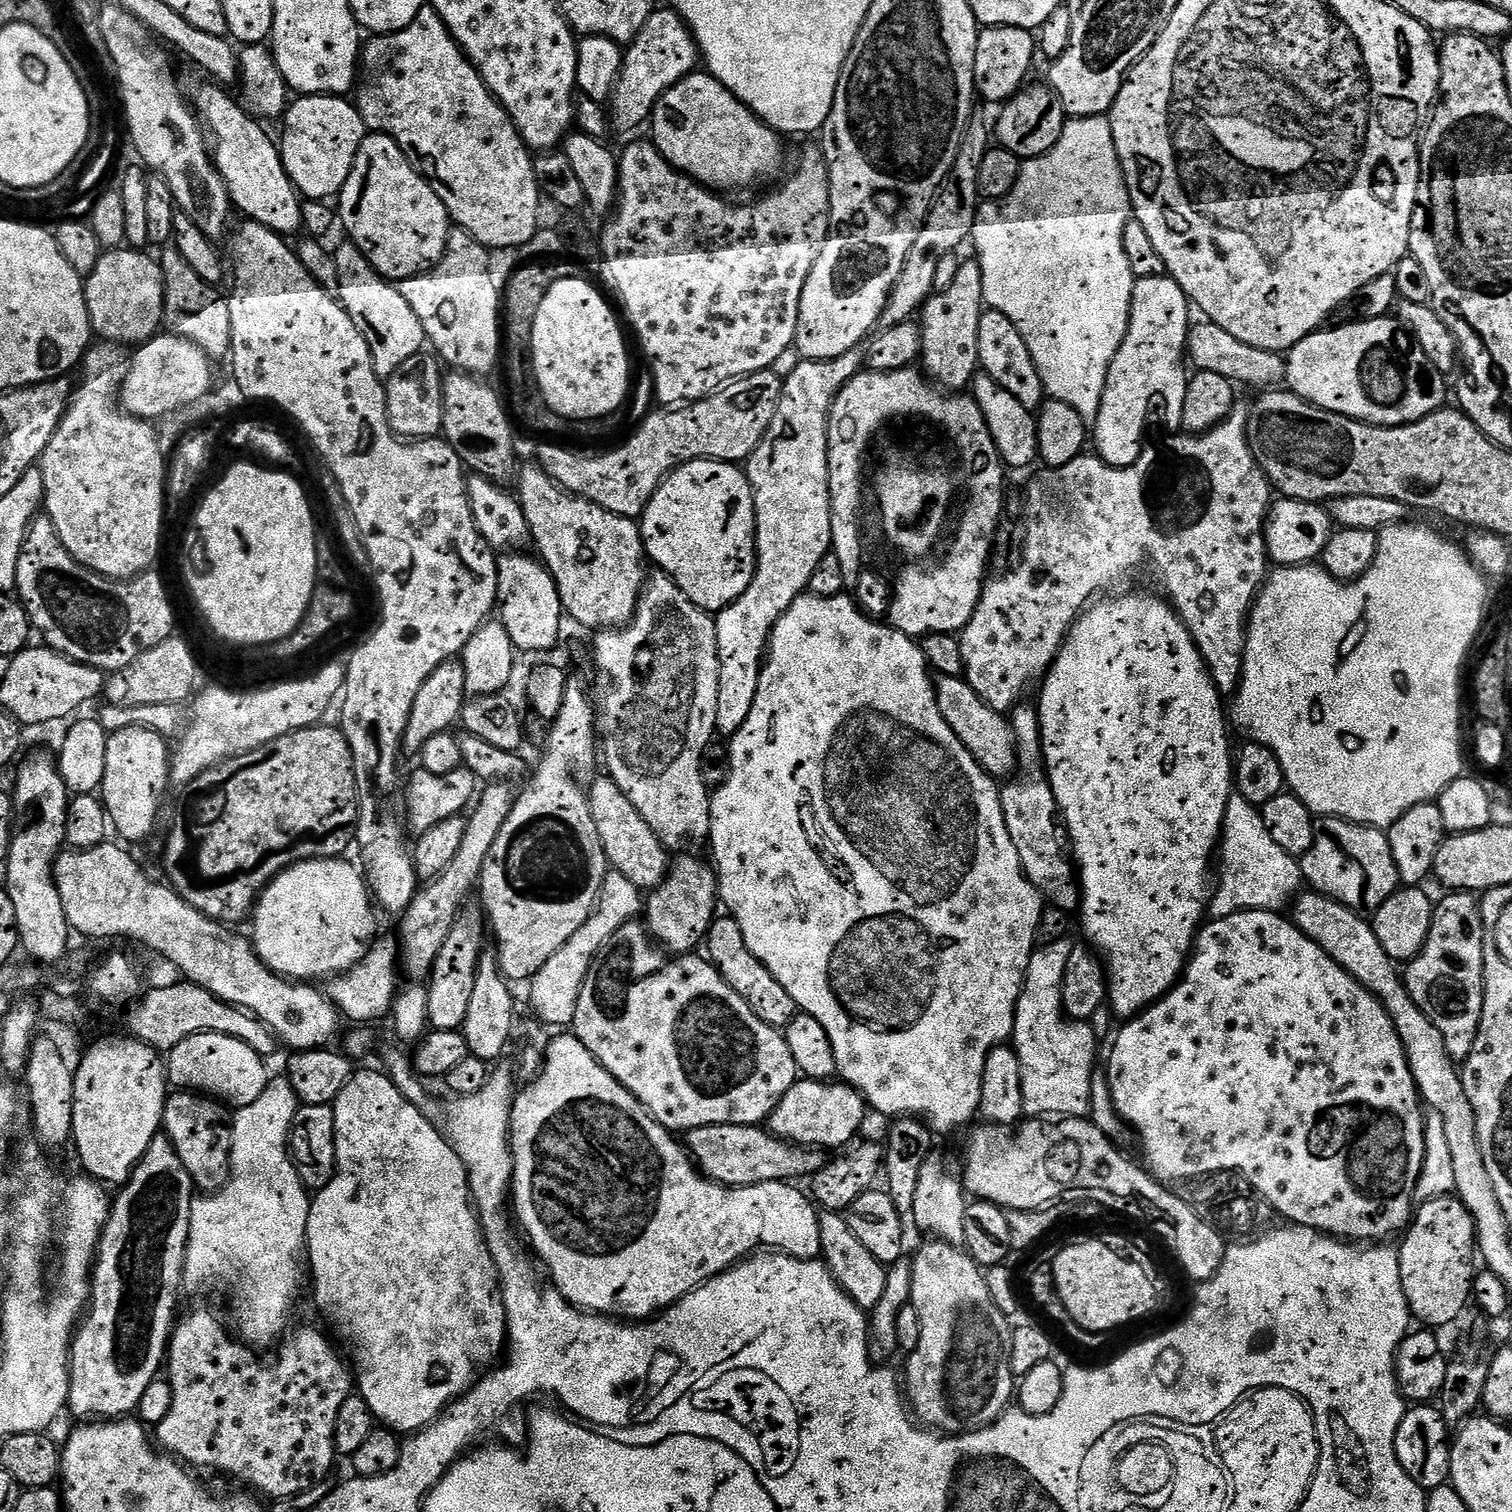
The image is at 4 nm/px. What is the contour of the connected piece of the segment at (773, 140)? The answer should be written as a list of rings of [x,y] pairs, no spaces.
[[[704,70],[680,80],[670,90],[661,94],[659,102],[652,110],[650,139],[672,167],[686,176],[691,176],[705,188],[732,194],[735,188],[752,188],[755,184],[764,184],[772,179],[784,166],[784,144],[781,133],[773,130],[769,124],[758,119],[742,101],[722,82],[718,82]]]

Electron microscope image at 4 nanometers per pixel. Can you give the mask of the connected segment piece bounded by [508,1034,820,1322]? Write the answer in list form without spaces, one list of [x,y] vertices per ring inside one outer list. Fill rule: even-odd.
[[[575,1034],[556,1036],[548,1044],[548,1053],[542,1056],[542,1071],[527,1085],[524,1093],[512,1101],[512,1121],[508,1127],[510,1147],[512,1149],[512,1187],[511,1201],[516,1202],[516,1216],[528,1235],[534,1251],[540,1255],[542,1263],[552,1275],[551,1283],[557,1292],[578,1309],[594,1312],[598,1316],[619,1318],[625,1322],[644,1322],[649,1318],[672,1307],[676,1301],[700,1288],[708,1280],[723,1274],[727,1268],[739,1264],[741,1260],[753,1255],[757,1249],[775,1250],[799,1260],[815,1260],[820,1256],[820,1212],[817,1205],[807,1195],[799,1192],[792,1182],[775,1180],[769,1184],[751,1184],[749,1188],[730,1188],[726,1184],[717,1184],[701,1174],[685,1145],[680,1144],[669,1129],[656,1121],[646,1106],[634,1094],[630,1094],[611,1076],[582,1046]]]

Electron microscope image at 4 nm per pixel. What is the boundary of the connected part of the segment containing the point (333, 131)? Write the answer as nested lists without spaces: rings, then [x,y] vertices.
[[[301,95],[287,105],[282,116],[284,133],[278,136],[280,157],[286,174],[304,200],[327,201],[339,197],[354,166],[366,129],[355,103],[348,101],[347,104],[346,101],[339,95]]]

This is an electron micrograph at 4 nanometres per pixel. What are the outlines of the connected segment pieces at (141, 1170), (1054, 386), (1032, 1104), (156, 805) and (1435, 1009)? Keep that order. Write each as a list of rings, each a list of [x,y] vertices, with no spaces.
[[[158,1134],[154,1137],[146,1150],[146,1154],[142,1154],[142,1158],[136,1163],[136,1167],[132,1169],[128,1181],[117,1192],[120,1193],[114,1196],[111,1201],[108,1221],[104,1227],[104,1232],[100,1235],[100,1243],[96,1249],[96,1259],[90,1273],[90,1295],[86,1300],[86,1315],[73,1335],[68,1358],[68,1408],[74,1415],[81,1416],[79,1419],[84,1422],[111,1422],[117,1418],[124,1418],[135,1413],[140,1407],[142,1394],[146,1394],[146,1386],[150,1386],[150,1382],[157,1379],[159,1372],[156,1371],[159,1368],[161,1371],[162,1365],[165,1363],[168,1342],[172,1335],[174,1321],[178,1316],[178,1311],[176,1312],[176,1295],[179,1294],[180,1288],[182,1289],[184,1251],[188,1245],[188,1235],[190,1234],[190,1214],[192,1213],[194,1199],[194,1185],[167,1136]]]
[[[1107,115],[1078,116],[1065,123],[1058,142],[1049,152],[1025,159],[1021,163],[1018,182],[1014,190],[1010,190],[1010,194],[1006,194],[1001,201],[990,200],[981,203],[980,211],[976,213],[976,221],[972,227],[970,244],[976,247],[974,256],[982,270],[985,305],[991,311],[1006,314],[1006,318],[1010,318],[1010,322],[1018,326],[1018,334],[1022,334],[1022,342],[1026,342],[1026,350],[1030,350],[1030,358],[1034,358],[1034,366],[1038,370],[1038,378],[1042,378],[1045,393],[1051,399],[1066,403],[1071,409],[1076,410],[1086,422],[1094,422],[1098,418],[1110,364],[1114,362],[1114,354],[1118,354],[1128,333],[1129,312],[1136,277],[1130,267],[1130,261],[1126,258],[1124,231],[1131,219],[1133,219],[1133,214],[1130,194],[1124,181],[1124,171],[1118,162],[1118,154],[1114,150],[1112,127]]]
[[[1058,940],[1048,946],[1041,945],[1032,953],[1024,988],[1016,1004],[1015,1030],[1012,1047],[1018,1054],[1022,1066],[1022,1092],[1024,1113],[1030,1118],[1064,1117],[1081,1119],[1090,1111],[1090,1086],[1092,1073],[1096,1070],[1096,1034],[1087,1021],[1071,1021],[1064,1016],[1062,982],[1065,978],[1066,963],[1074,947],[1073,941]]]
[[[127,728],[109,735],[102,799],[111,827],[121,841],[144,840],[151,834],[167,788],[170,788],[170,744],[165,737],[148,728]]]
[[[1471,892],[1447,893],[1444,901],[1434,908],[1430,934],[1424,949],[1407,961],[1408,973],[1402,979],[1410,998],[1438,1026],[1442,1042],[1453,1060],[1462,1062],[1474,1050],[1478,1026],[1482,1022],[1484,1005],[1484,918],[1481,901]]]

